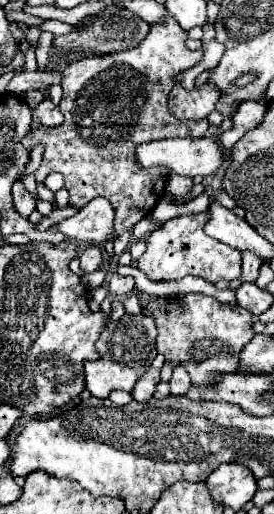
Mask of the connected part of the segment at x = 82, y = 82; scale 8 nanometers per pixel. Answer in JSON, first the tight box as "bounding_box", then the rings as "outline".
{"bounding_box":[22,16,208,236],"outline":[[[166,16],[164,24],[156,24],[150,28],[148,36],[126,52],[116,52],[110,56],[84,56],[72,64],[68,64],[62,72],[62,100],[60,110],[64,114],[64,124],[58,128],[36,128],[22,138],[22,146],[32,150],[36,144],[44,146],[42,164],[35,172],[37,183],[44,183],[51,172],[60,172],[64,178],[64,188],[70,192],[70,206],[82,208],[86,202],[102,196],[110,200],[116,210],[114,218],[114,234],[120,236],[126,230],[132,230],[144,216],[152,212],[152,208],[162,200],[168,176],[162,172],[140,172],[140,166],[134,160],[134,148],[142,142],[164,140],[164,138],[204,138],[208,132],[208,120],[186,120],[180,122],[168,110],[168,94],[174,86],[174,80],[186,68],[192,68],[200,62],[202,52],[192,52],[184,44],[186,32],[178,26],[172,16]]]}

